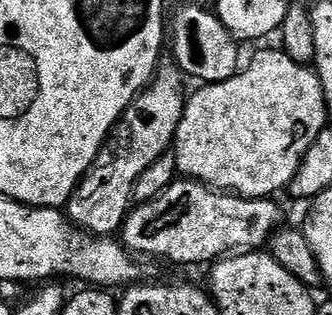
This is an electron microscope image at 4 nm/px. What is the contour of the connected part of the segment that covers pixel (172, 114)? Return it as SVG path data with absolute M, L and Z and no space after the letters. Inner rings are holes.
M165 63L153 73L145 91L127 106L101 147L101 155L81 177L80 184L69 197L69 221L92 235L109 238L120 233L121 225L134 207L135 182L139 182L143 170L147 170L155 158L166 155L172 149L177 127L185 113L186 81L176 64Z

